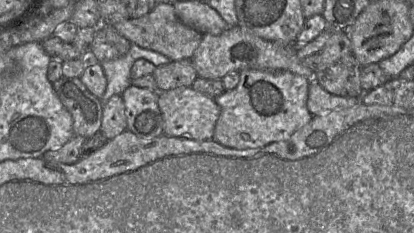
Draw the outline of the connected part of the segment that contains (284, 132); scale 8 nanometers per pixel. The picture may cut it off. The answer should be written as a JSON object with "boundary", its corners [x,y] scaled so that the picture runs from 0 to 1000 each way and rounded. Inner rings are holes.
{"boundary":[[[580,305],[572,369],[517,421],[534,485],[514,601],[546,631],[599,639],[698,592],[756,502],[742,464],[746,361],[749,339],[696,305]]]}

